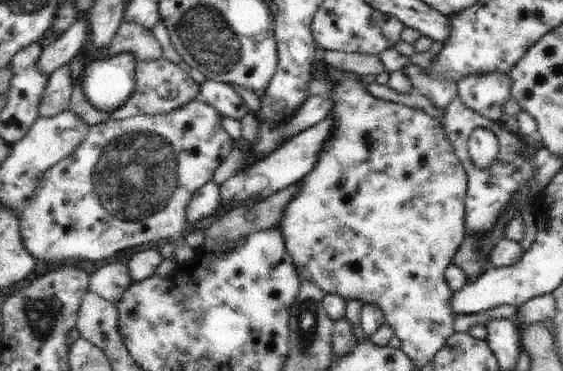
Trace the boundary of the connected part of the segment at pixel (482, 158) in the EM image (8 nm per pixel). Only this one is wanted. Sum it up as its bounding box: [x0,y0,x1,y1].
[466,127,500,169]

